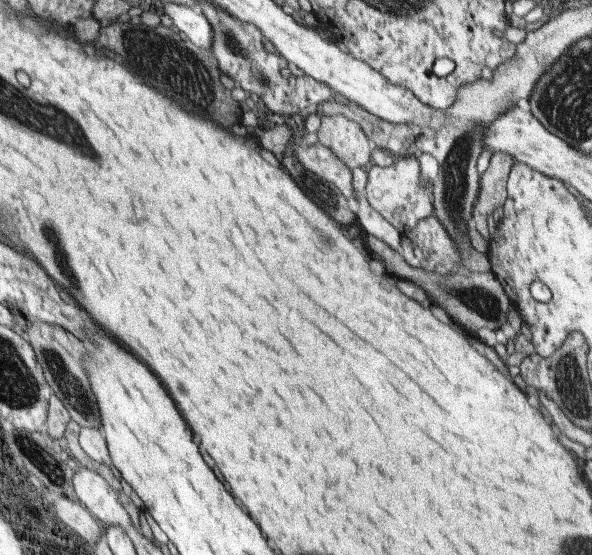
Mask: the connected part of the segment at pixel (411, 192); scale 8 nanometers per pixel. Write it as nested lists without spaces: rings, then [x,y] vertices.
[[[410,153],[396,158],[388,167],[369,165],[366,197],[369,204],[402,233],[412,229],[418,220],[434,215],[431,183],[422,175],[420,162]]]

